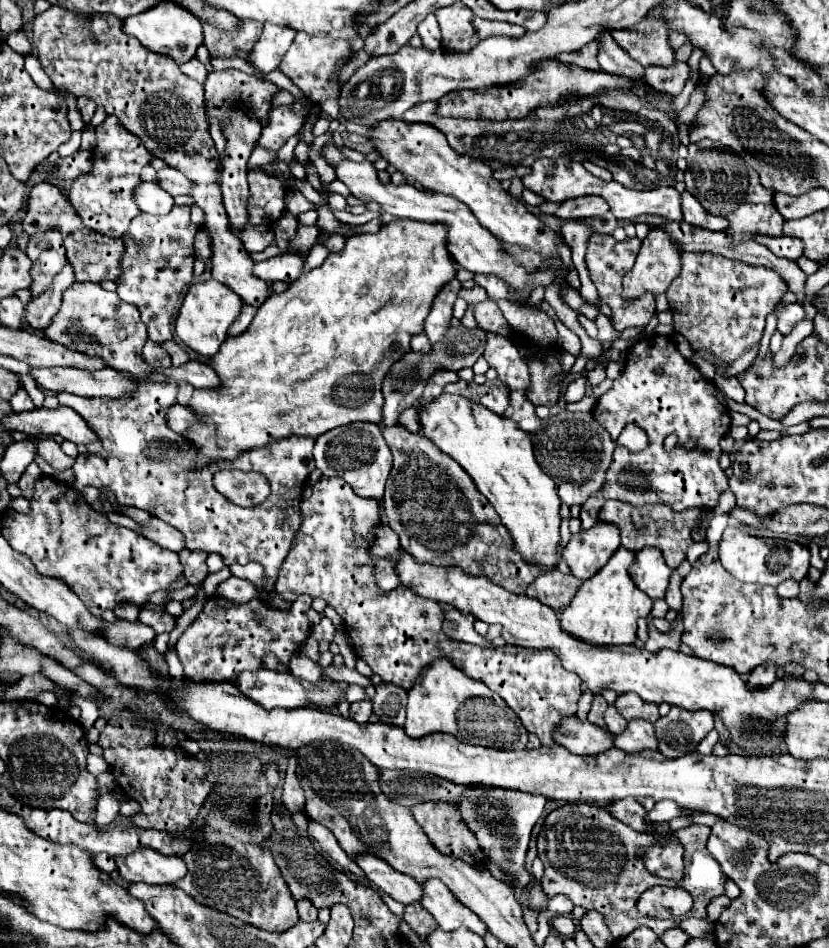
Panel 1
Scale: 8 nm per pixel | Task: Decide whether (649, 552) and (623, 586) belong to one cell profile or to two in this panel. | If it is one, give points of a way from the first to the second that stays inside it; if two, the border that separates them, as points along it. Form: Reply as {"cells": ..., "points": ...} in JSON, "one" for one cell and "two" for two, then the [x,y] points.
{"cells":"two","points":[[635,552],[636,561],[629,567],[631,579],[641,591],[644,591],[649,597],[654,599]]}

